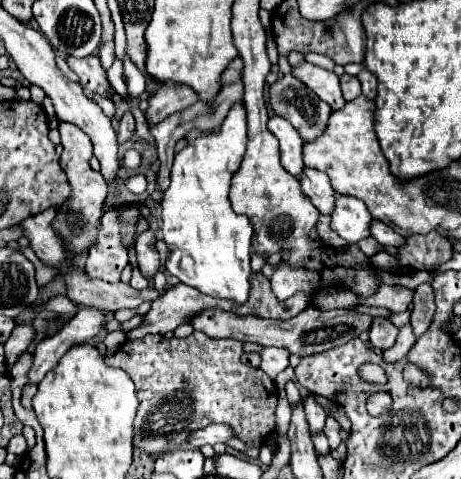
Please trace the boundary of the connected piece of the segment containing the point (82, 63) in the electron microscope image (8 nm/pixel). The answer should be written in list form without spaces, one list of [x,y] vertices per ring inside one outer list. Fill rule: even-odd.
[[[68,56],[66,64],[72,72],[76,72],[80,76],[80,84],[84,88],[90,88],[90,90],[106,96],[108,80],[106,80],[106,72],[100,68],[100,60],[96,60],[96,56],[90,56],[90,58]]]

